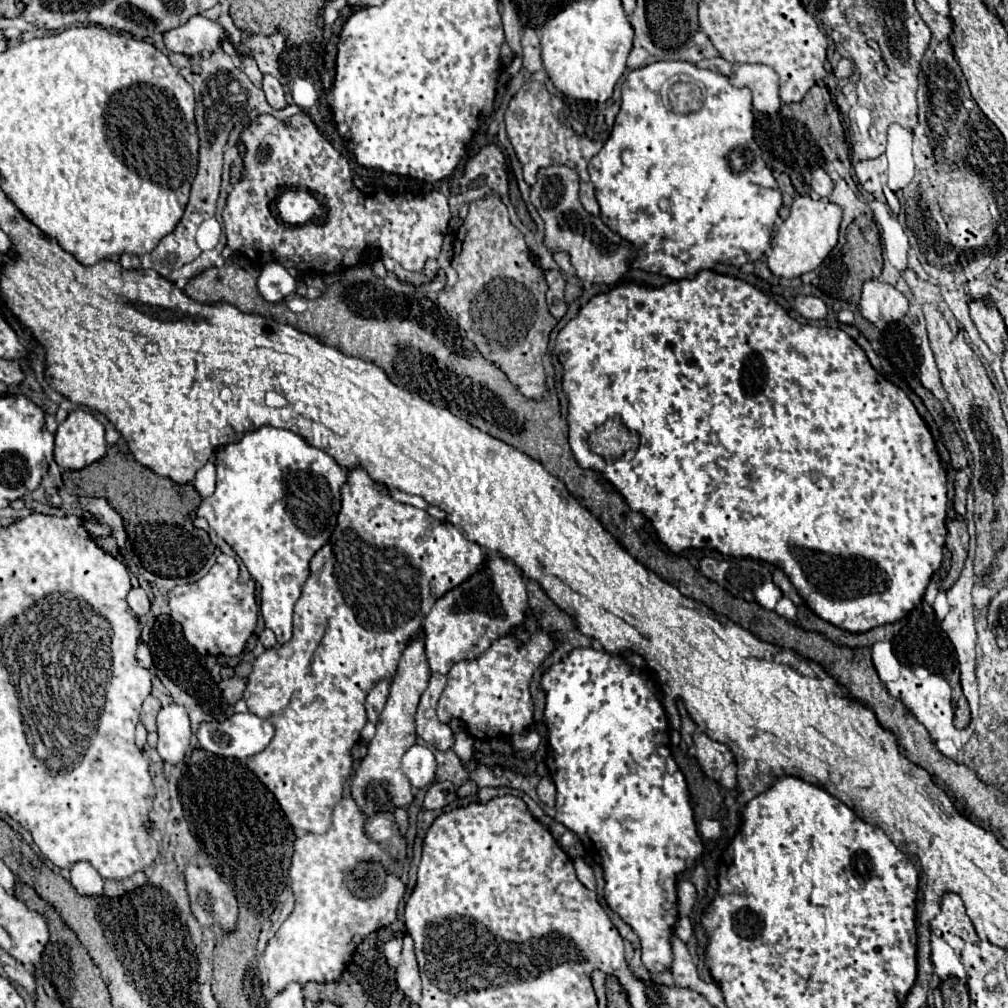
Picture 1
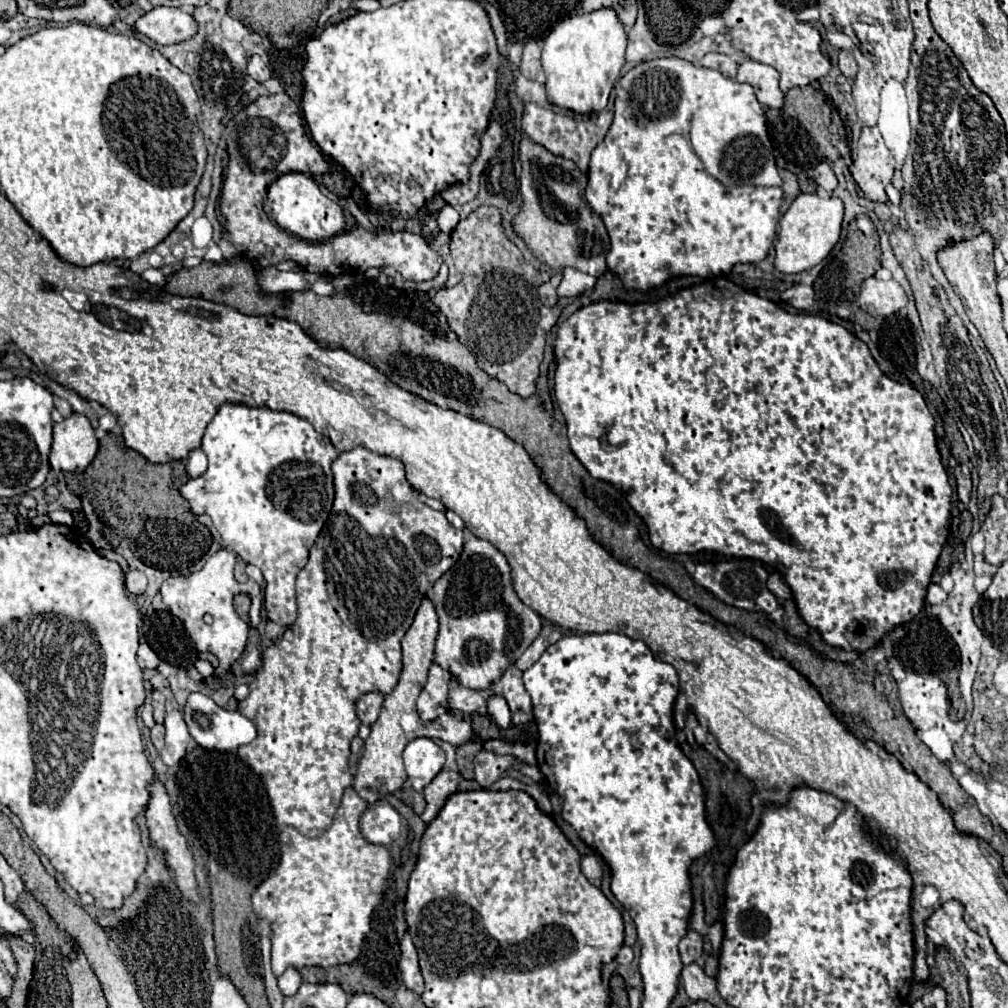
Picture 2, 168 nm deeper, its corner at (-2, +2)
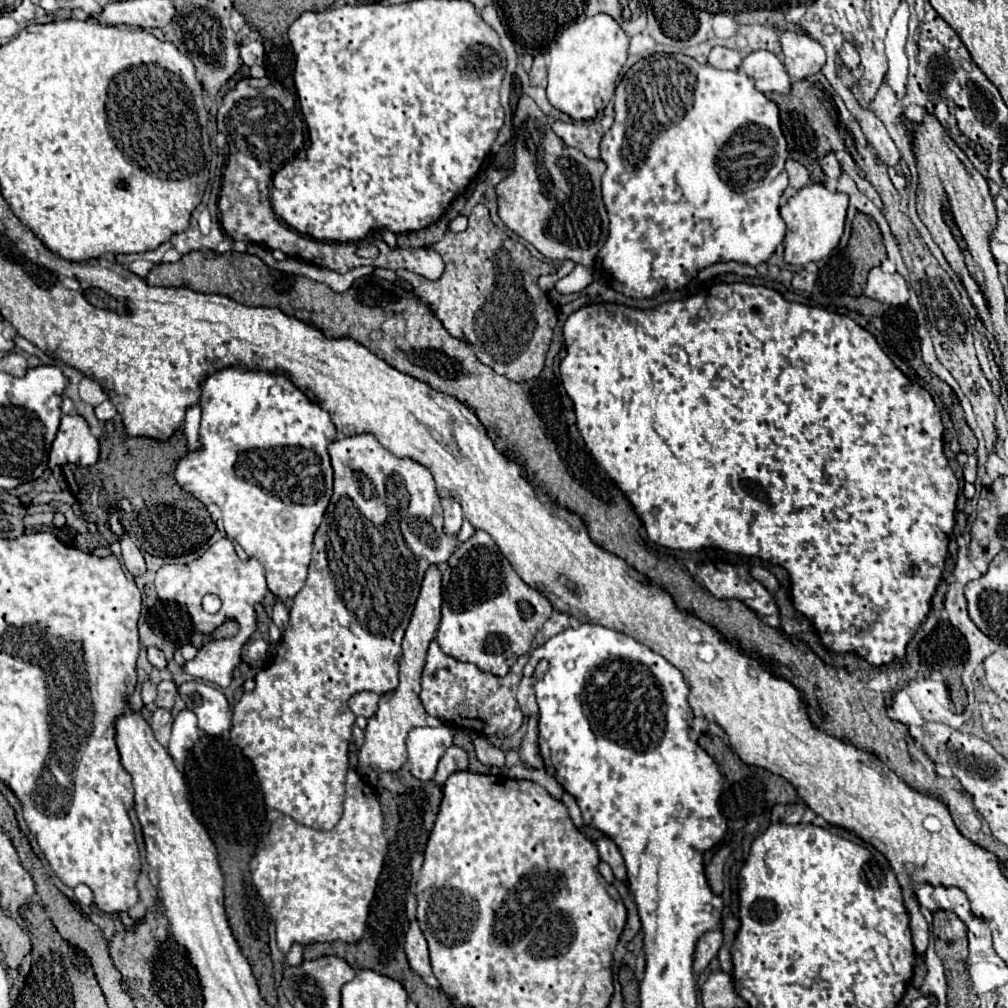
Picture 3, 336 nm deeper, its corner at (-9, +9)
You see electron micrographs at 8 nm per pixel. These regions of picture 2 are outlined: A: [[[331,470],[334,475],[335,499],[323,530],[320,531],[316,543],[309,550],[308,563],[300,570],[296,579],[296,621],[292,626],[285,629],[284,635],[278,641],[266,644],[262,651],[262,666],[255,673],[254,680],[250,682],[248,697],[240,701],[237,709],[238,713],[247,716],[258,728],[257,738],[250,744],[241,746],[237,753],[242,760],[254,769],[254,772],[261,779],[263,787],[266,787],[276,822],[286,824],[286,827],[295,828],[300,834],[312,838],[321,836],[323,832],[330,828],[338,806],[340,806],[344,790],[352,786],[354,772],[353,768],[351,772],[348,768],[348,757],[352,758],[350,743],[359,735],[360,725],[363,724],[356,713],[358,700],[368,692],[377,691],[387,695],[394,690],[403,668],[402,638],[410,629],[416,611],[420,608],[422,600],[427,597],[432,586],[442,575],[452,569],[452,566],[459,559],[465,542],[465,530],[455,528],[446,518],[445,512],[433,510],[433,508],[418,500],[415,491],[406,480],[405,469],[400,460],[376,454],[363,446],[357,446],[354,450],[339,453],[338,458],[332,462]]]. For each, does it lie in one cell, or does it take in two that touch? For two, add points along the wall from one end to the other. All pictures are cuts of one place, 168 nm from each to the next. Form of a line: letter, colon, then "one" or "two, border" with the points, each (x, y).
A: one

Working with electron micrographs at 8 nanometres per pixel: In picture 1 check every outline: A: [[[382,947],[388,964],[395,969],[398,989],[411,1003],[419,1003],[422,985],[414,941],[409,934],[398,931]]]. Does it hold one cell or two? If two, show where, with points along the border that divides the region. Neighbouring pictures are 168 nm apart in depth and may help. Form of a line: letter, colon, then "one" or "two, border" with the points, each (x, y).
A: two, border (405, 933), (402, 936), (400, 958), (396, 969)

